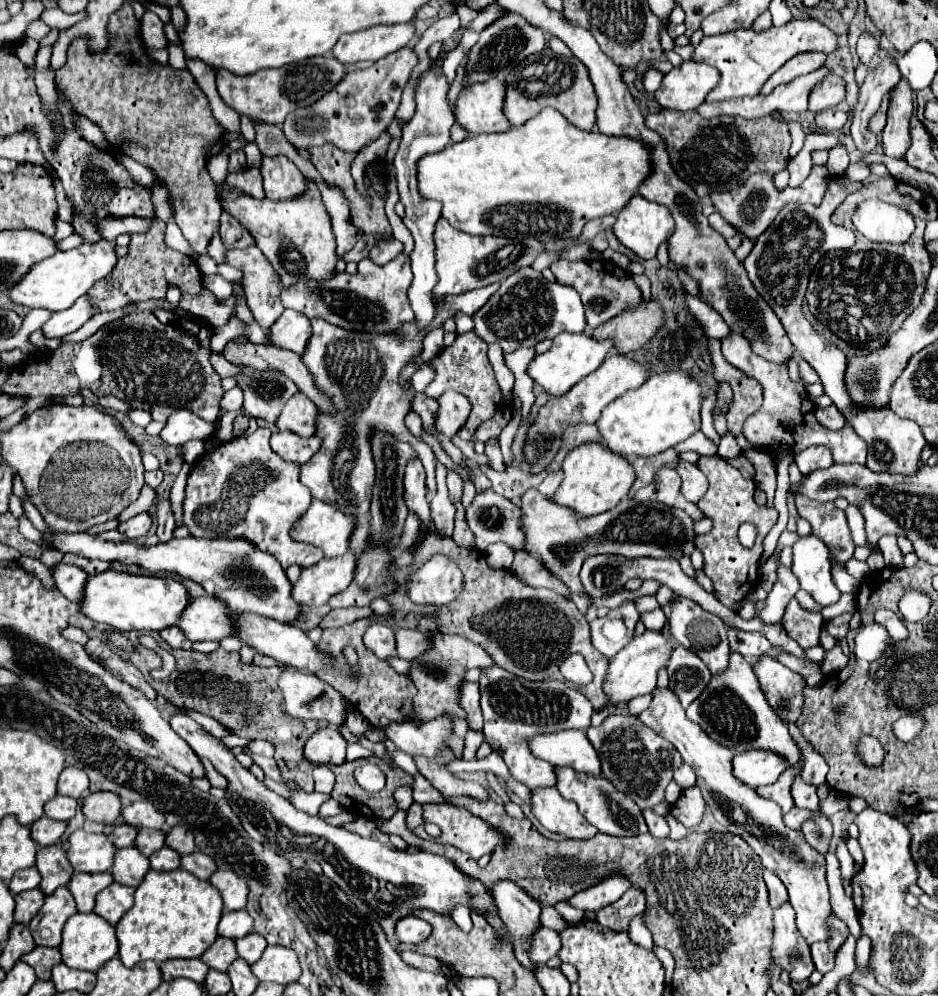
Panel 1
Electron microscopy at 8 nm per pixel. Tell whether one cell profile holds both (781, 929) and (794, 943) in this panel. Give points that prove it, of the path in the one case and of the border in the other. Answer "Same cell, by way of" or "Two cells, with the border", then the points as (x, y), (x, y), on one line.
Same cell, by way of (786, 937)

